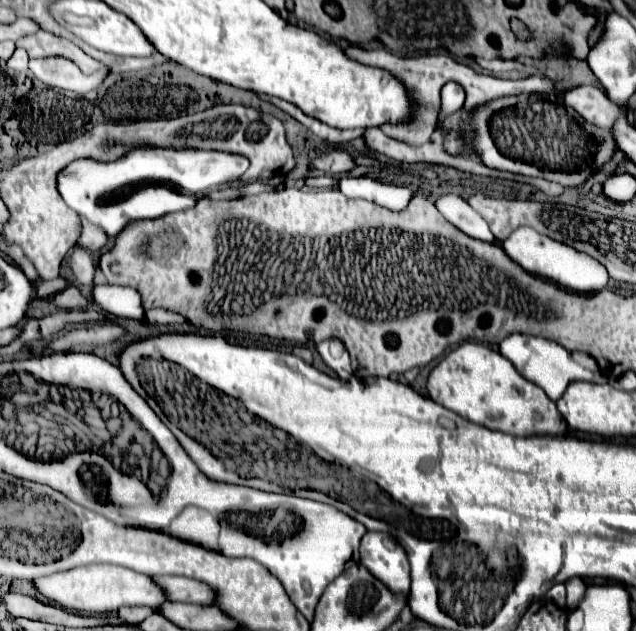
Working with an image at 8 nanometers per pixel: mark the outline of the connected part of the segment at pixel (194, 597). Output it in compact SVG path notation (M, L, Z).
M153 577L157 587L165 593L169 601L181 601L181 603L199 603L199 605L213 605L213 591L195 579L189 577Z

